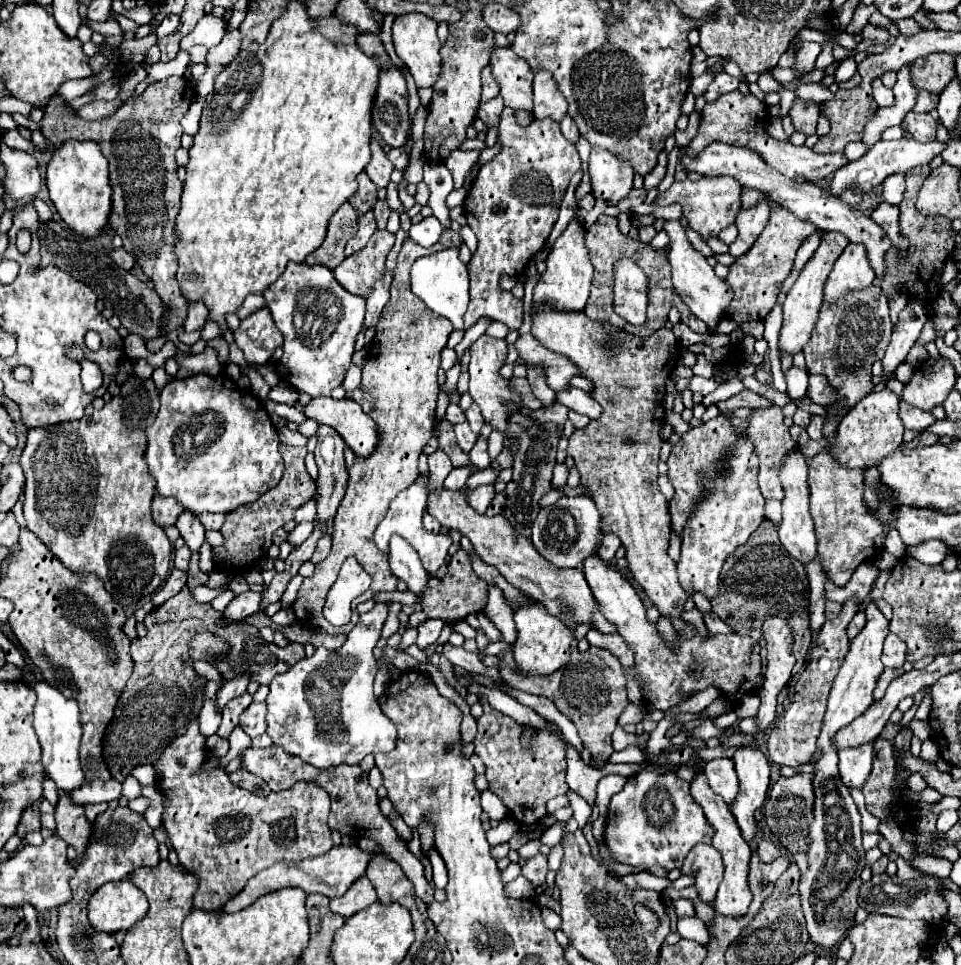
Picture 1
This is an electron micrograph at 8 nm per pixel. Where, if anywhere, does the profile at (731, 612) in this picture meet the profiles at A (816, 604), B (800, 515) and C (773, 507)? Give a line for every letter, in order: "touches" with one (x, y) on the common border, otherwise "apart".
A: touches (808, 600)
B: touches (786, 550)
C: touches (772, 523)

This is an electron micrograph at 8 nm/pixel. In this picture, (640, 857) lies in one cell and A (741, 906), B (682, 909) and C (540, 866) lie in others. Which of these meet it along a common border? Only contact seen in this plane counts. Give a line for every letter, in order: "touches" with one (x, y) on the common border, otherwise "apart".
A: touches (703, 812)
B: apart
C: apart

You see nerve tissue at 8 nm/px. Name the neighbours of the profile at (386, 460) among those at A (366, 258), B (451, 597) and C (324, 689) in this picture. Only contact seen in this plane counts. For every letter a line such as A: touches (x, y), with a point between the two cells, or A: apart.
A: touches (387, 301)
B: apart
C: touches (354, 626)

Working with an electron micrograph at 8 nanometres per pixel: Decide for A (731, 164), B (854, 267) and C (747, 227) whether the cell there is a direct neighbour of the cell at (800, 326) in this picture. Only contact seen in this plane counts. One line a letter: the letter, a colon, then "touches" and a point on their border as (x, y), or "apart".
A: touches (840, 233)
B: touches (831, 271)
C: apart

